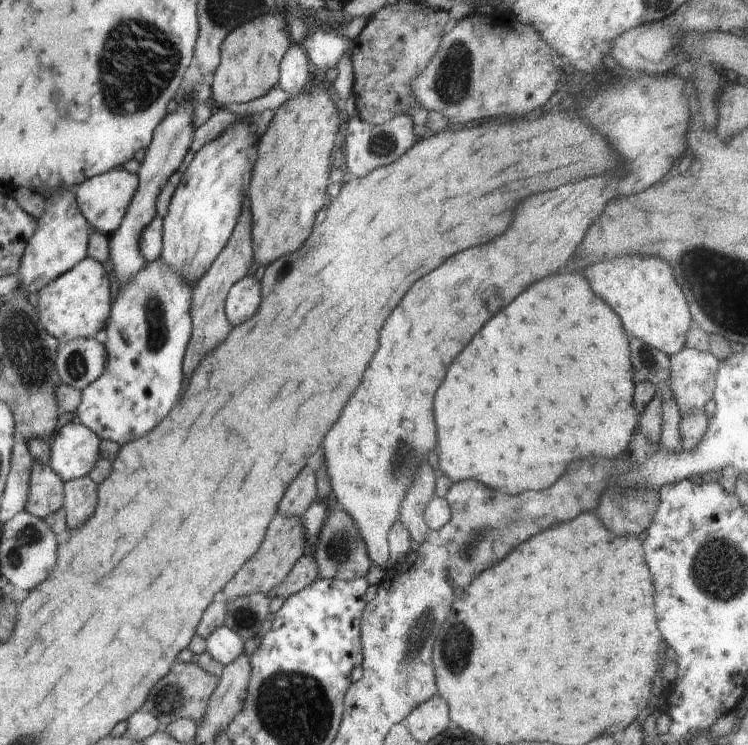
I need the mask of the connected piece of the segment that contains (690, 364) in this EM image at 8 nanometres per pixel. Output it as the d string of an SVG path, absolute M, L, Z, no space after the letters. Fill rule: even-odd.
M684 347L678 354L669 357L671 373L667 385L672 390L680 416L694 414L694 410L704 410L704 406L714 396L716 377L720 361L709 351L696 350Z

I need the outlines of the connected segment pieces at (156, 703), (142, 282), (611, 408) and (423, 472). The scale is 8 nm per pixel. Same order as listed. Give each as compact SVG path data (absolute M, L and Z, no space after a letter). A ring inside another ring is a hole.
M176 661L170 672L160 678L150 690L150 696L144 704L144 710L157 718L161 729L170 722L174 722L177 717L190 719L197 724L204 724L204 714L206 714L210 696L216 688L217 679L217 677L202 670L202 667L196 663Z
M156 260L146 264L146 268L139 270L134 274L134 278L130 278L130 282L126 282L126 286L120 286L120 290L117 295L117 301L113 304L112 314L109 317L109 322L105 326L106 328L106 370L104 374L95 380L92 384L89 384L81 392L80 406L76 409L78 420L100 439L111 440L117 442L121 446L132 442L132 438L142 438L144 434L148 434L168 412L170 408L178 402L178 396L182 392L182 376L184 376L184 354L186 354L186 346L190 342L190 336L192 336L192 316L190 316L190 310L192 310L192 292L194 292L194 285L197 283L190 282L190 278L184 278L178 270L170 268L170 266L164 264L162 260Z
M552 274L532 284L504 310L494 314L494 318L490 318L472 338L466 350L462 350L450 364L432 402L438 438L438 468L453 483L471 479L502 494L546 490L562 476L566 466L580 460L582 454L613 459L630 448L628 444L638 427L638 414L632 404L634 391L628 338L618 314L590 290L582 276ZM562 402L570 406L566 418L572 430L562 430ZM530 406L536 410L536 418L530 420L536 422L530 422L532 426L520 426L520 416L526 414L528 418ZM588 408L594 412L592 420L596 422L594 428L598 426L596 430L588 428ZM512 424L518 424L518 428L510 430Z
M429 463L422 464L414 474L414 482L408 488L402 506L399 521L408 530L411 540L422 544L426 534L431 531L424 518L424 508L436 498L436 476Z

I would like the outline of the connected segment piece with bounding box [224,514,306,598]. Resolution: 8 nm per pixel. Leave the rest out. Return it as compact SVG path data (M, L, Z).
M276 514L268 526L268 532L266 532L266 538L264 538L260 550L248 562L244 562L240 566L240 570L234 574L234 578L226 584L226 588L224 588L226 596L242 598L256 593L273 594L281 582L286 580L298 559L306 554L304 544L306 544L306 532L302 526L302 519Z

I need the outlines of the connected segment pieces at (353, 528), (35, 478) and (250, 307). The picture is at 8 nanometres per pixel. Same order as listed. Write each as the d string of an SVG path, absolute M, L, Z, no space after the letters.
M342 508L334 510L330 516L326 517L320 536L316 540L316 548L311 553L317 562L320 579L353 581L358 577L365 577L372 564L356 523Z
M37 461L31 466L26 511L45 518L64 506L64 481L52 468Z
M244 276L226 294L224 312L226 312L226 318L228 318L230 326L242 324L246 318L250 318L258 310L260 284L252 278L254 276Z

